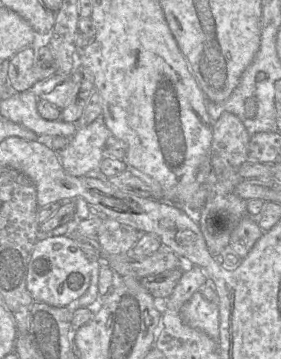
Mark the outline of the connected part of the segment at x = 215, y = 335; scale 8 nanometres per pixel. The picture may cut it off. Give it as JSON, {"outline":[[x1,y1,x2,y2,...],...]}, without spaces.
{"outline":[[201,292,193,294,181,308,182,320,190,327,198,329,215,341,219,341,219,308,208,301]]}

